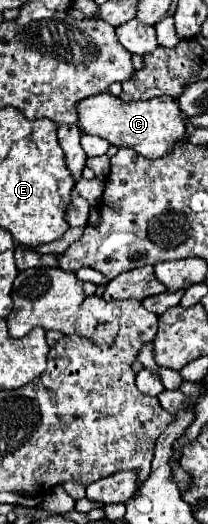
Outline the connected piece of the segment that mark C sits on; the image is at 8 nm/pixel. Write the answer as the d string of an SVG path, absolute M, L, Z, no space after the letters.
M104 92L100 96L90 96L80 102L80 120L84 134L96 134L106 138L114 146L134 148L140 156L156 160L172 152L176 142L186 142L186 126L180 116L180 106L170 96L158 96L144 102L122 102L120 98Z

